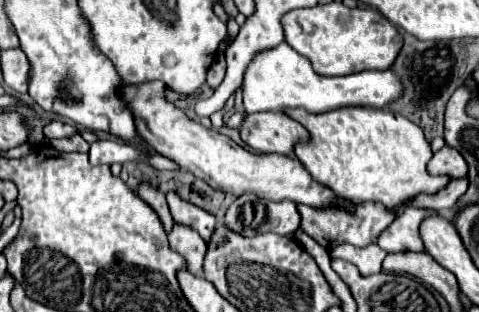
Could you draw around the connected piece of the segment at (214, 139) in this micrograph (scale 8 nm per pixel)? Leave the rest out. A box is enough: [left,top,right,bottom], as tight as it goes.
[122,82,344,208]

